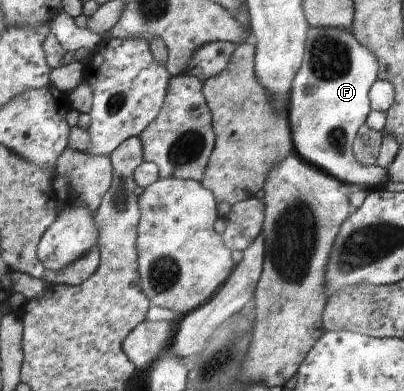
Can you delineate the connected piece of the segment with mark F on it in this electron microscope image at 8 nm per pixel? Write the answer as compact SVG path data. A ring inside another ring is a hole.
M308 28L300 76L289 100L292 112L287 114L294 150L322 171L349 184L381 188L388 181L388 169L374 164L364 166L356 160L354 140L371 111L370 90L379 74L374 52L356 40L346 28Z

